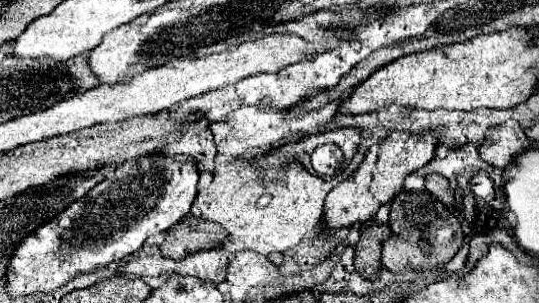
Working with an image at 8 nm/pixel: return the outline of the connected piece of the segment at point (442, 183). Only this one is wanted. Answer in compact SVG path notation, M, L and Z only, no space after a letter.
M437 173L425 175L425 189L431 191L443 205L449 207L453 203L453 191L449 187L449 181L443 175L437 175Z

